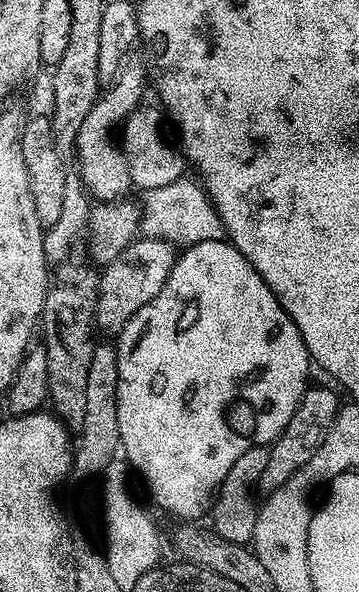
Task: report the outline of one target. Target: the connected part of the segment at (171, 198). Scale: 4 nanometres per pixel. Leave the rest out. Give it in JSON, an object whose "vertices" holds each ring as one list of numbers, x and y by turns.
{"vertices":[[183,176,172,184,164,184,164,188,147,190,143,198,146,199,141,199,140,202,140,230,145,237,159,238,178,248,195,246,208,240,221,242,226,238,226,229,216,208,210,202,206,191,193,177]]}

